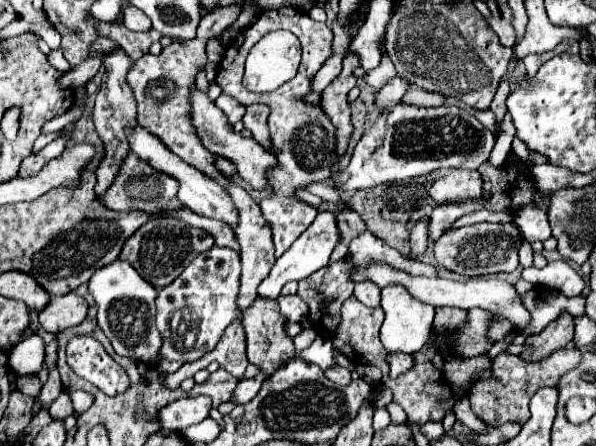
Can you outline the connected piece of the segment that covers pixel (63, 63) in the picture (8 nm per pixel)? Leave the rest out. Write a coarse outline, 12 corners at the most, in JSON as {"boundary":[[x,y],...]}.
{"boundary":[[62,49],[53,50],[47,60],[54,68],[68,72],[72,66]]}

